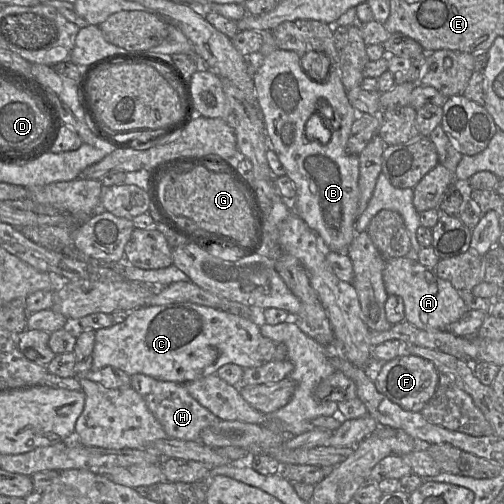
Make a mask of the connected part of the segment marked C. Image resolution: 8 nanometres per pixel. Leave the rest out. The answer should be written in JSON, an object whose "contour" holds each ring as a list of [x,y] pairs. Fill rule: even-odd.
{"contour":[[[191,302],[141,306],[129,312],[123,322],[95,330],[91,369],[111,366],[129,376],[144,374],[157,380],[183,384],[216,373],[221,366],[228,363],[242,368],[259,367],[273,359],[279,344],[261,334],[260,322],[257,316],[240,316]]]}

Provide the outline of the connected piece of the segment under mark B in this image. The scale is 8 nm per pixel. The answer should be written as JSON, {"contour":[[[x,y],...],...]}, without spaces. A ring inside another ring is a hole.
{"contour":[[[276,49],[263,58],[253,80],[269,136],[269,146],[277,154],[286,170],[286,175],[296,187],[296,196],[291,202],[292,209],[318,234],[325,250],[347,253],[356,234],[355,222],[358,218],[360,198],[359,157],[347,152],[347,141],[358,112],[350,104],[340,77],[340,56],[339,64],[330,64],[326,80],[317,81],[304,70],[302,59],[296,52]],[[321,102],[327,102],[330,105],[333,117],[336,119],[336,128],[332,129],[332,136],[327,144],[309,140],[305,135],[306,122],[313,113],[319,110]]]}

